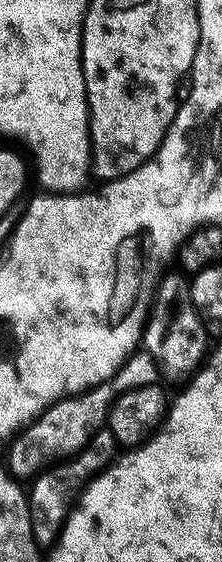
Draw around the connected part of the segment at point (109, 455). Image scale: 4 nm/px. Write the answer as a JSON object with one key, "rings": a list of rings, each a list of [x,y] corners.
{"rings":[[[106,426],[99,429],[89,439],[87,446],[81,452],[77,452],[68,460],[52,465],[40,473],[37,479],[32,481],[33,489],[28,489],[29,513],[31,514],[31,530],[35,534],[35,542],[39,546],[56,545],[57,537],[61,535],[61,529],[65,526],[65,520],[77,499],[85,490],[85,485],[93,477],[105,471],[113,463],[118,455],[119,445],[111,430]]]}

